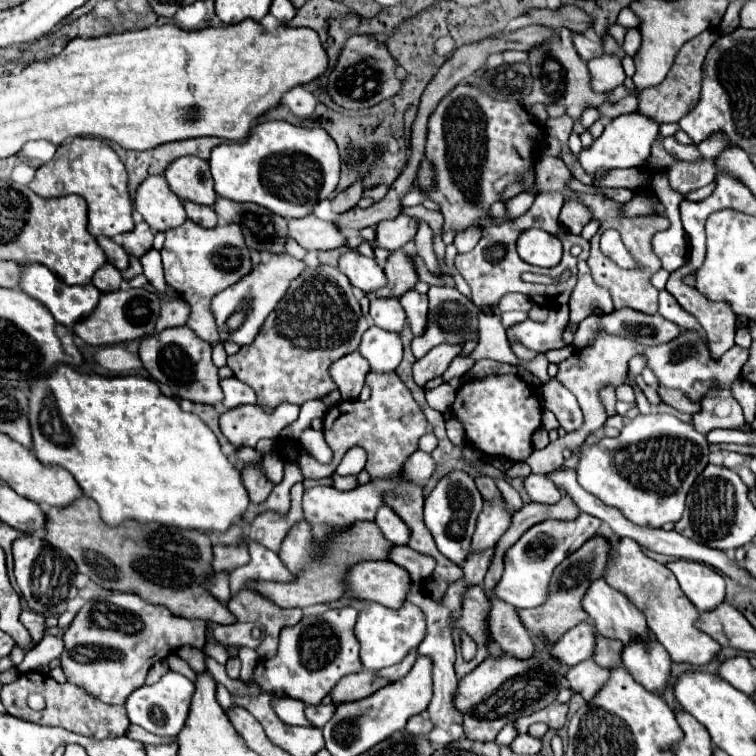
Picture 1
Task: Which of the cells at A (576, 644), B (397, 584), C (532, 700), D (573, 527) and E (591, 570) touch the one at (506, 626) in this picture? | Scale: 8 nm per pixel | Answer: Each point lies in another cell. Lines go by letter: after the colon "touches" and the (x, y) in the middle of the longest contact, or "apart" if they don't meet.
A: apart
B: apart
C: touches (522, 658)
D: touches (504, 602)
E: touches (525, 627)

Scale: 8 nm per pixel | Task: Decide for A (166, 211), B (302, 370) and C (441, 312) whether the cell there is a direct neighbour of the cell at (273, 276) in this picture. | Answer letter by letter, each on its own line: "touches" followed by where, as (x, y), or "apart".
A: apart
B: touches (274, 308)
C: apart

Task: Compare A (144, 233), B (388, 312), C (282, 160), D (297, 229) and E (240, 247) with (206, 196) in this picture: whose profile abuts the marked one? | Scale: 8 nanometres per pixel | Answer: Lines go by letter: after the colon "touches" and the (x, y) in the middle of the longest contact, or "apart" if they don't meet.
A: apart
B: apart
C: touches (212, 178)
D: apart
E: apart

